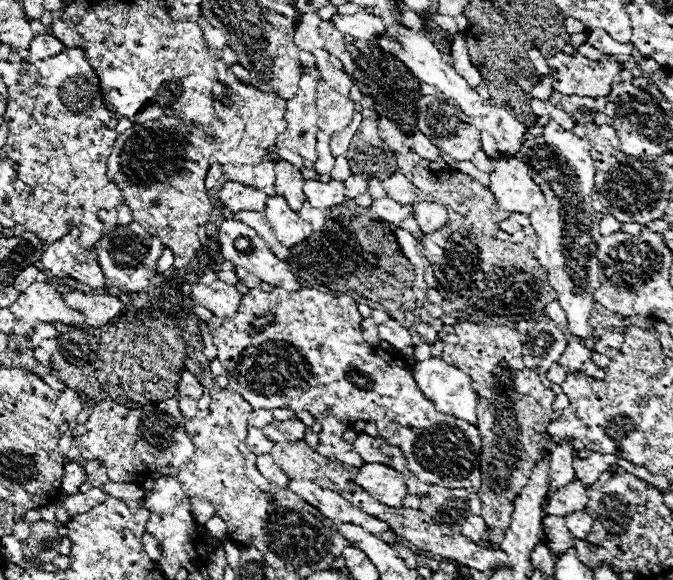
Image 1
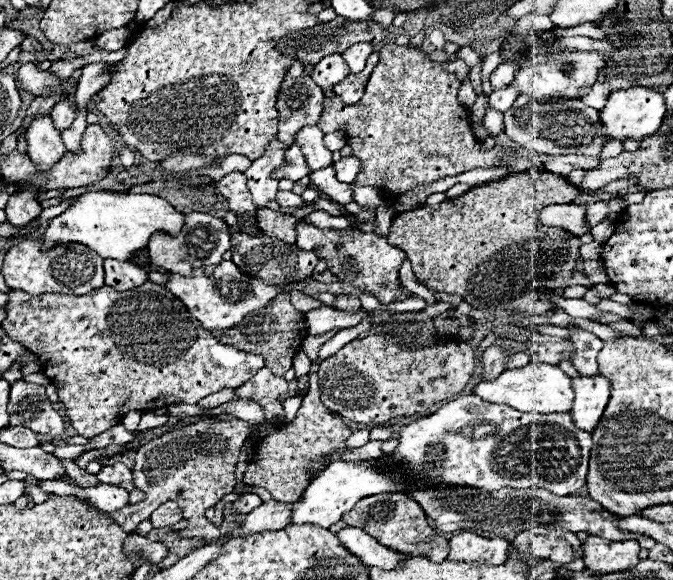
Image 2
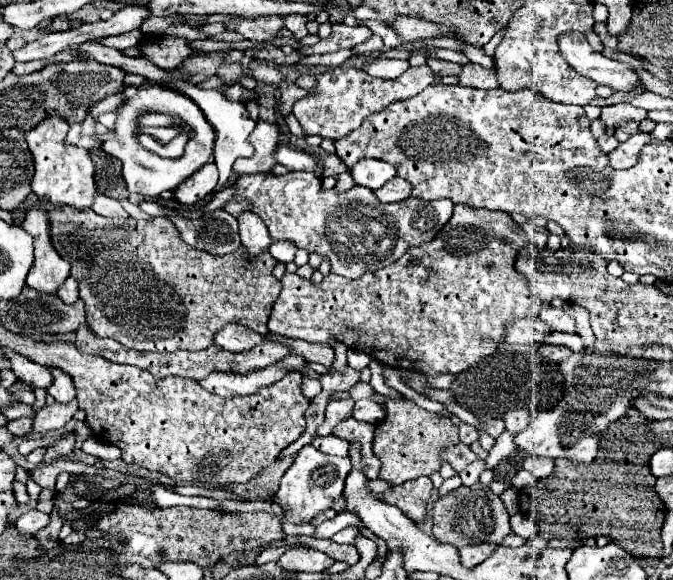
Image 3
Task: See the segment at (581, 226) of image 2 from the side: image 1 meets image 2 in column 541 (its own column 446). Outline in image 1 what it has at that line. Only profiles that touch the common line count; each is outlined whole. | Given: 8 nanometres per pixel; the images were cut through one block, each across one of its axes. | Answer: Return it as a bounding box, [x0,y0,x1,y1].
[412,200,448,234]

